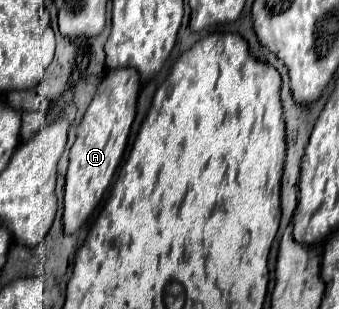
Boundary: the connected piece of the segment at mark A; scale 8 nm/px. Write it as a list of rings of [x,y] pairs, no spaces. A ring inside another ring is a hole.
[[[135,69],[109,71],[77,127],[77,139],[69,151],[69,169],[65,183],[63,229],[67,235],[75,233],[87,221],[87,217],[99,205],[107,187],[113,181],[137,111],[139,85],[135,83],[139,83],[139,75]]]

